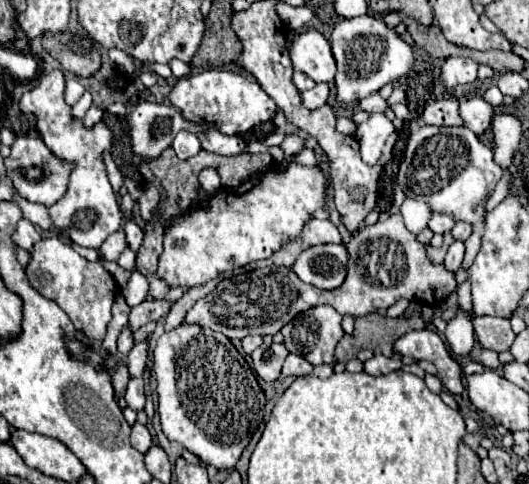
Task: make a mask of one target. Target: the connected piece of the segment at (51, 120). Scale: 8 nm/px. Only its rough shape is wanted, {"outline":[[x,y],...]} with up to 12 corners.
{"outline":[[65,73],[23,93],[45,145],[71,161],[53,223],[91,249],[123,227],[101,153],[111,131],[85,129],[65,103]]}

